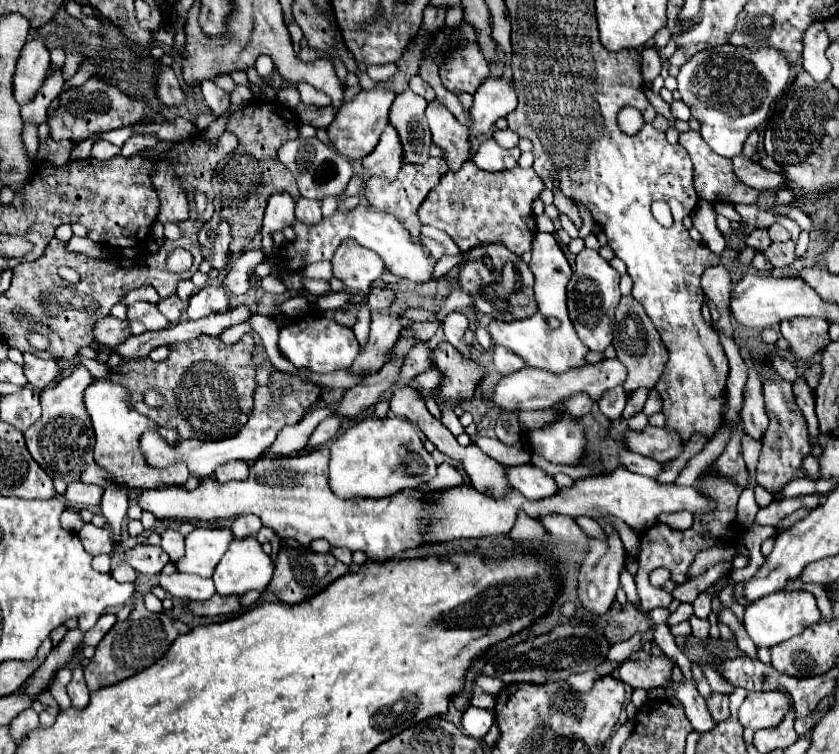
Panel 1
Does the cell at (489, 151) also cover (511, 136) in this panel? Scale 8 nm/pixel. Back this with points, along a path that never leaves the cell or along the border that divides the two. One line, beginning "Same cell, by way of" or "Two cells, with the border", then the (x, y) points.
Two cells, with the border (492, 138), (496, 139), (502, 146), (505, 146), (506, 148), (513, 148), (518, 146)

